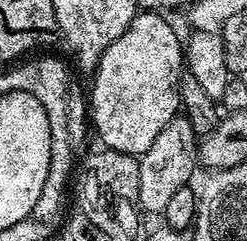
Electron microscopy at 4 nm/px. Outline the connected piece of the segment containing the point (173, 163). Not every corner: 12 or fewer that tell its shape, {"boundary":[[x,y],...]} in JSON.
{"boundary":[[183,115],[139,154],[145,214],[166,203],[198,169],[198,133]]}

